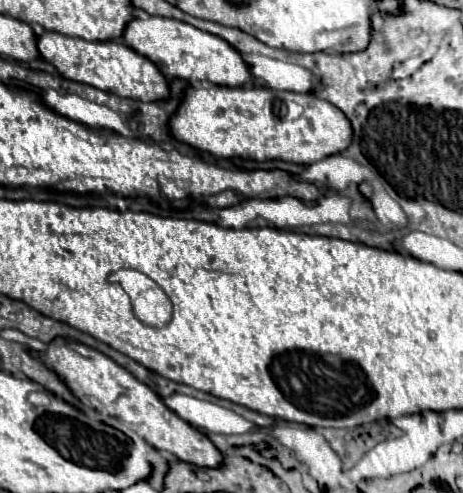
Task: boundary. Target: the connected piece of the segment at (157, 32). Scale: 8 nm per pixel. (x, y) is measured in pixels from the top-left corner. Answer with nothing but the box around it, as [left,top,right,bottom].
[116,16,251,87]

